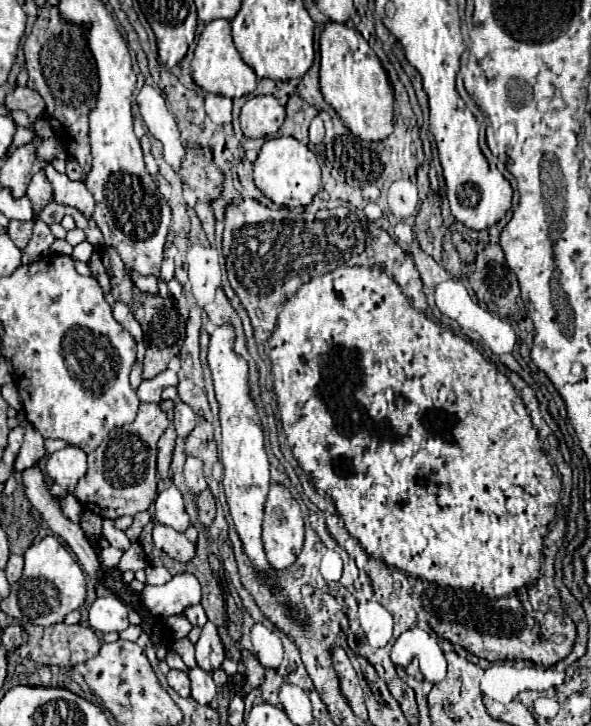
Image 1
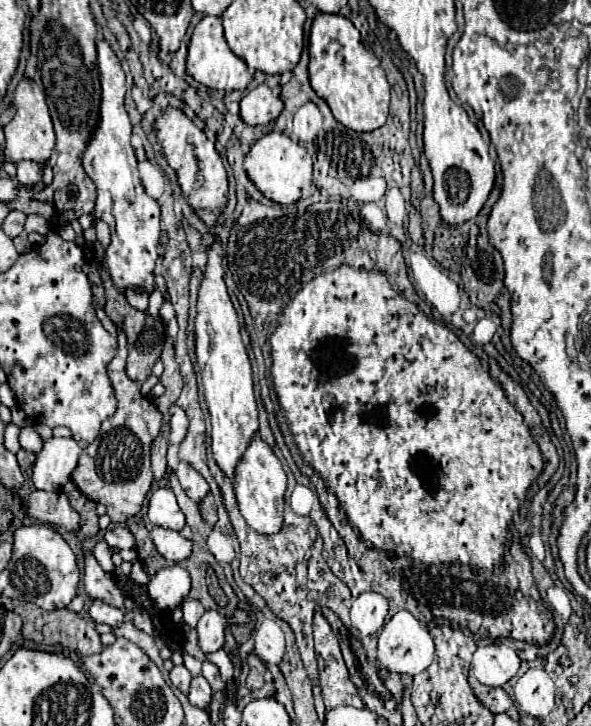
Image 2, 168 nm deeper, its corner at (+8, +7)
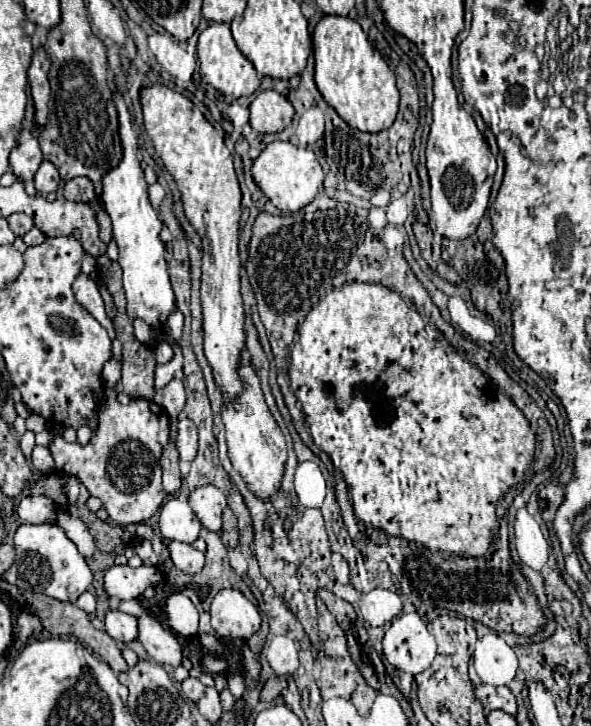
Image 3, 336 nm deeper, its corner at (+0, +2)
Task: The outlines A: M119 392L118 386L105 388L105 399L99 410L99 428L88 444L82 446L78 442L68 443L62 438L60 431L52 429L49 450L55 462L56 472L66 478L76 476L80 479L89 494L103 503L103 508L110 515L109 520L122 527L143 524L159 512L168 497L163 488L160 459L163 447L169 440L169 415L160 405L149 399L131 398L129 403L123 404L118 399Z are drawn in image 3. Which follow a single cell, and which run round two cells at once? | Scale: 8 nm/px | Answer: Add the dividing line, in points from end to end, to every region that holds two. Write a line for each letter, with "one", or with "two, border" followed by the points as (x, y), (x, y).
A: one

